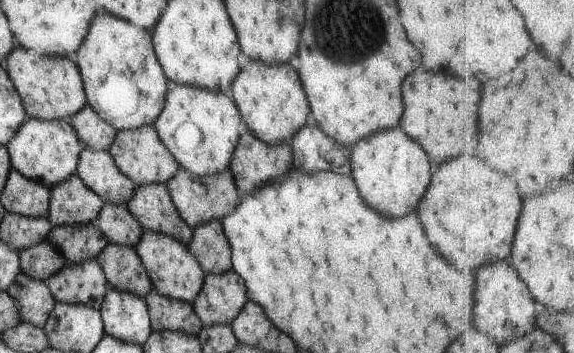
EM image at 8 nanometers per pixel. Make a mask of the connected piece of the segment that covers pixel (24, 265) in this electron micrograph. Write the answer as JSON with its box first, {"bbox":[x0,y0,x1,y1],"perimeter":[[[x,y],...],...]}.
{"bbox":[17,240,65,281],"perimeter":[[[46,240],[18,250],[17,254],[20,272],[24,272],[28,278],[33,280],[45,281],[48,276],[55,274],[65,264],[62,254]]]}

